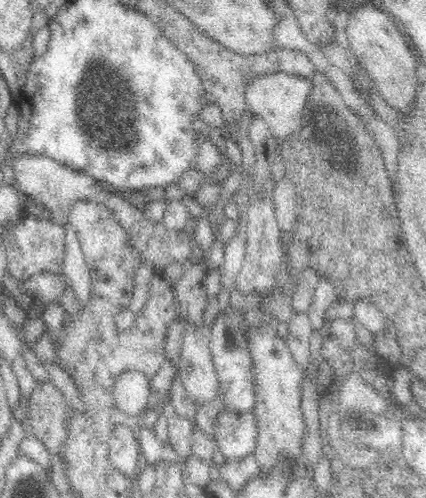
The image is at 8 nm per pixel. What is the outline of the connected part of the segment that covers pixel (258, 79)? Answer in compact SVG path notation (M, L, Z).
M280 71L260 74L245 83L244 99L254 117L262 118L277 141L282 143L285 137L298 131L302 119L302 107L310 93L310 83L306 77L292 77Z

